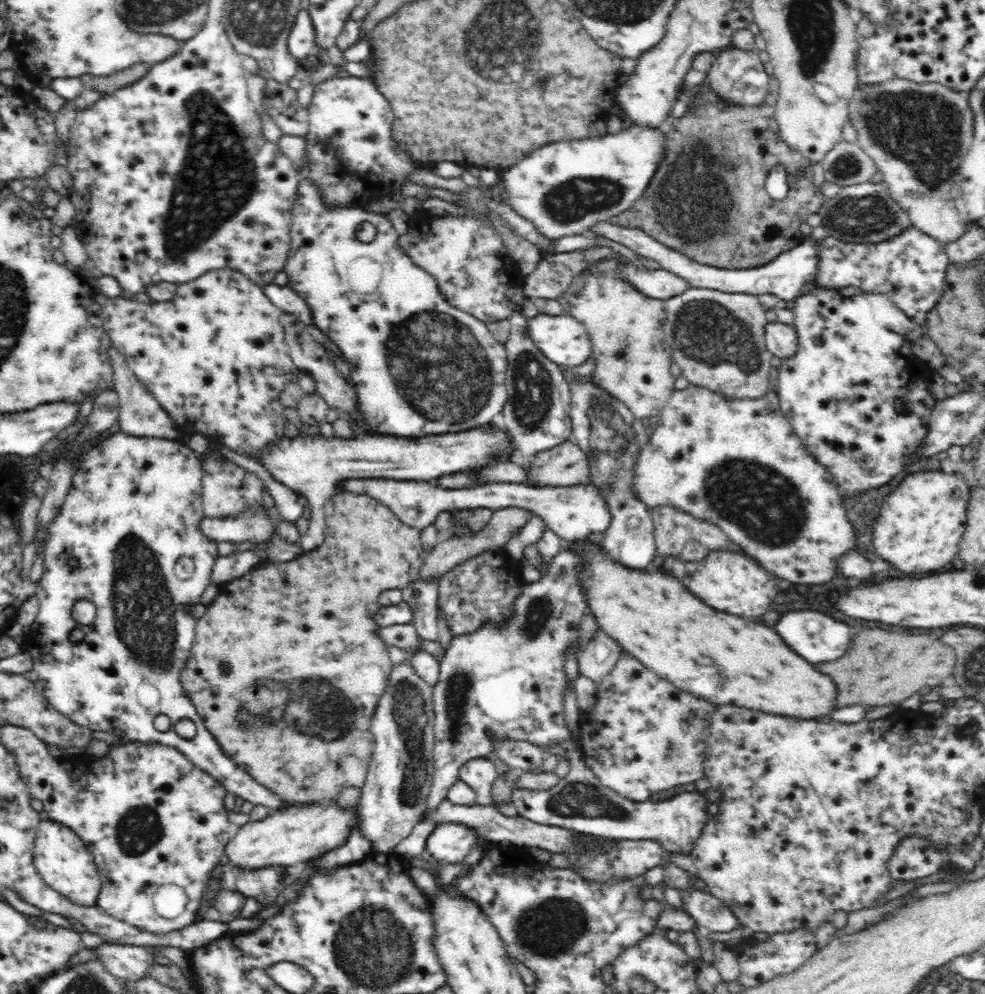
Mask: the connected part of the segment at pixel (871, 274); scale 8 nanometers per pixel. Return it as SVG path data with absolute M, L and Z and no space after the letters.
M914 226L903 230L901 234L876 244L845 243L830 235L819 242L819 272L814 282L816 288L832 288L839 291L845 287L859 287L864 292L878 292L890 296L890 300L919 326L928 326L928 313L944 294L944 278L950 266L945 246L930 235Z

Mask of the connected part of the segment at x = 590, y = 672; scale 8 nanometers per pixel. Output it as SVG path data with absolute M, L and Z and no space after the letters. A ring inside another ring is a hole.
M601 630L596 632L589 642L583 646L582 654L577 656L580 675L599 683L624 654L623 648Z

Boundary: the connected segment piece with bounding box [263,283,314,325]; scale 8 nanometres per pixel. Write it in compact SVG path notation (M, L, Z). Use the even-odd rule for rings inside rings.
M266 284L263 286L266 297L282 309L284 313L296 315L305 325L314 324L310 307L292 288L286 286L276 286L276 284Z

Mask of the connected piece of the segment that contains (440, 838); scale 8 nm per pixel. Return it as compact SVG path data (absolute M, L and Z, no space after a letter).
M458 822L439 823L426 841L427 856L436 862L454 863L464 860L474 845L480 841L488 844L475 831Z

